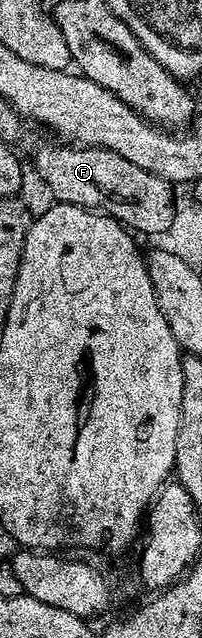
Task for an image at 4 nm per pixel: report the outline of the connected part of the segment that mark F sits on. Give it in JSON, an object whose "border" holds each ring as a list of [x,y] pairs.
{"border":[[[55,142],[59,144],[43,144],[35,152],[35,168],[39,171],[39,176],[43,179],[43,184],[49,191],[55,195],[56,201],[64,204],[72,204],[73,206],[81,206],[82,208],[90,208],[98,210],[126,226],[128,229],[134,230],[136,233],[144,232],[144,237],[150,238],[155,234],[169,229],[169,224],[173,220],[175,206],[175,192],[172,184],[168,180],[157,178],[157,174],[149,174],[149,170],[141,170],[141,166],[133,166],[133,162],[129,162],[129,158],[121,158],[121,154],[117,154],[113,150],[105,150],[104,148],[88,148],[86,146],[68,146],[63,142]]]}

